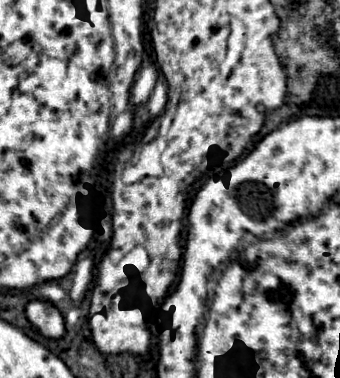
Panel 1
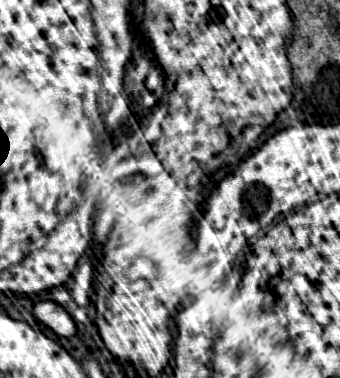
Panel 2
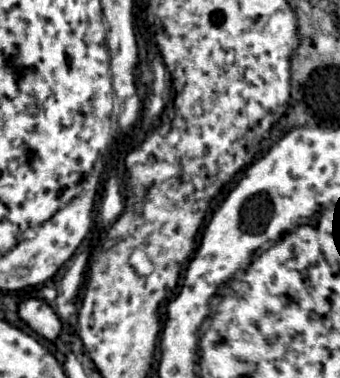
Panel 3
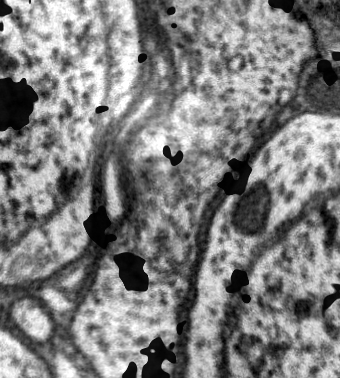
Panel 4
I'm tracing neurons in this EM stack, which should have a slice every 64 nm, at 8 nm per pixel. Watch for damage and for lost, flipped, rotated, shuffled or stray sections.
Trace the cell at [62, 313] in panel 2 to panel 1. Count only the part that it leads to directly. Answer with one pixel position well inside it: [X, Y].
[48, 319]

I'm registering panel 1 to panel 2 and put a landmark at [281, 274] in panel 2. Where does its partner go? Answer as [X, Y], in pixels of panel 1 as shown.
[297, 290]

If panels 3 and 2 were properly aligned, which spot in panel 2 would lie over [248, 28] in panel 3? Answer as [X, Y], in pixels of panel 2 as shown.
[250, 23]

